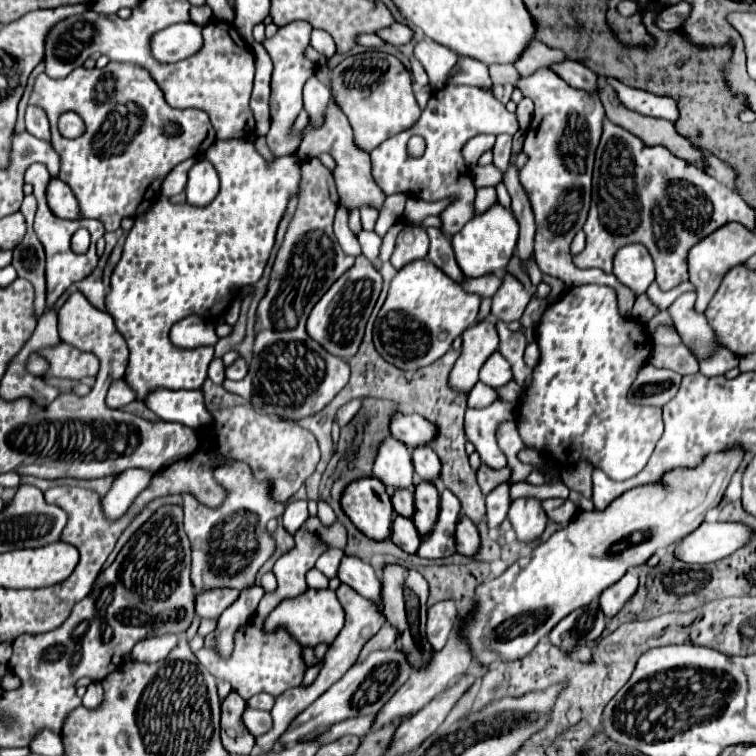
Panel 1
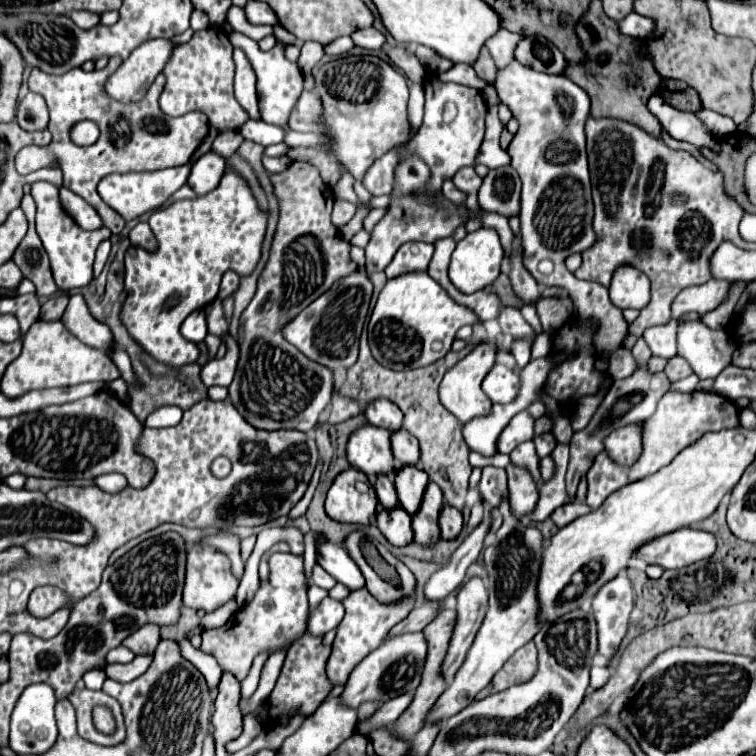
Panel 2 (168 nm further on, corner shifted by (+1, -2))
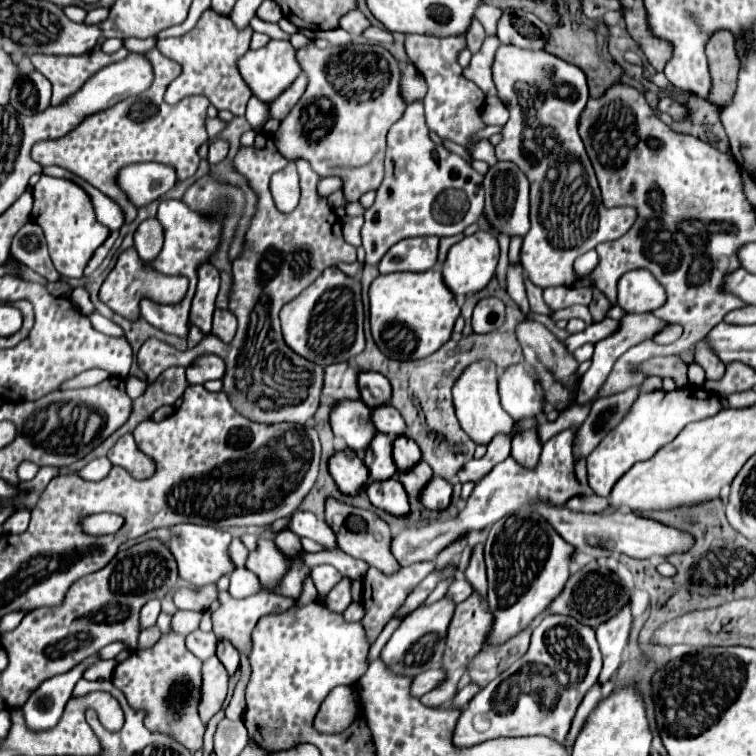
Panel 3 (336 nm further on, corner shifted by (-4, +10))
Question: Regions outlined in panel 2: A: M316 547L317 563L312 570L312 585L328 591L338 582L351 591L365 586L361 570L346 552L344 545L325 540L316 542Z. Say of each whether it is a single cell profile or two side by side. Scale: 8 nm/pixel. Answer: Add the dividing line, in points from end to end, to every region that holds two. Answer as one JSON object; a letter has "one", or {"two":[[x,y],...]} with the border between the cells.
{"A":{"two":[[316,564],[318,563],[337,582]]}}

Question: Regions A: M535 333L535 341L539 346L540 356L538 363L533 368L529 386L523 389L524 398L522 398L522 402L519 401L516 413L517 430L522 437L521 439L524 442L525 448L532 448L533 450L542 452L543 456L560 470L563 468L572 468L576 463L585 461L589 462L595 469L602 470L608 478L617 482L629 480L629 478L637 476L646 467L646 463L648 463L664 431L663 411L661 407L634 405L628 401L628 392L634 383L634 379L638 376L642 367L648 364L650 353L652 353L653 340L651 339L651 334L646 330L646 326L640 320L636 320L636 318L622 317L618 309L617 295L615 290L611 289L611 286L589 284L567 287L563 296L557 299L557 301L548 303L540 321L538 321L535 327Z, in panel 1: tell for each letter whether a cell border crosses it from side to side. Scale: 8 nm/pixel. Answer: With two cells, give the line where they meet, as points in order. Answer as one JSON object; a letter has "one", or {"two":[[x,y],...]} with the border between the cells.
{"A":"one"}

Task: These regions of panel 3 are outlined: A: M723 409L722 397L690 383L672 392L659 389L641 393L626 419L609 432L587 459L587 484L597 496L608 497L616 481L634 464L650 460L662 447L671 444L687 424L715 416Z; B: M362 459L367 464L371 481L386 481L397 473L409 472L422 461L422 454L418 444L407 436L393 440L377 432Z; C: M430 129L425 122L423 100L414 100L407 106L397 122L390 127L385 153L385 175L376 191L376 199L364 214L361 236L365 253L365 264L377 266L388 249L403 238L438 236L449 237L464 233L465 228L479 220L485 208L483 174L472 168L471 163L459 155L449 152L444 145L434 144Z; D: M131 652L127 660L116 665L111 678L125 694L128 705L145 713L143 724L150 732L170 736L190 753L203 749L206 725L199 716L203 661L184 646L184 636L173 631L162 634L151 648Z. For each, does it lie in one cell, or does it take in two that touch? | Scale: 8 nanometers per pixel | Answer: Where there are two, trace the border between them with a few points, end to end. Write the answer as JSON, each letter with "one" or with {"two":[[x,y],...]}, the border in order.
{"A":"one","B":{"two":[[394,440],[392,442],[391,458],[397,472]]},"C":"one","D":"one"}

